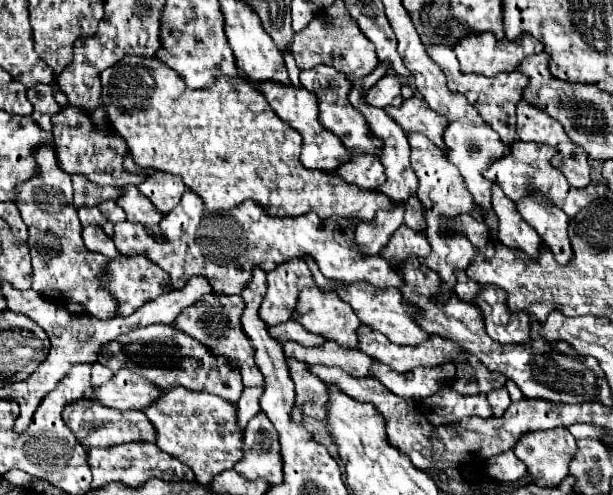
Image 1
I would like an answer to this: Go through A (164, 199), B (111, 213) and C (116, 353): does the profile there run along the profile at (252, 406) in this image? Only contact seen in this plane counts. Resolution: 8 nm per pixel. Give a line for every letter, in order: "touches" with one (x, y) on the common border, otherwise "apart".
A: apart
B: apart
C: touches (240, 395)

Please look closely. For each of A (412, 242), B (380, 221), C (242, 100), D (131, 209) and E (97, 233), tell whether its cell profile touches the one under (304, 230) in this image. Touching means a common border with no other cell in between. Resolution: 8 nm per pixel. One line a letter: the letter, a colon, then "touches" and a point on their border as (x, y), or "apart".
A: touches (387, 262)
B: touches (358, 248)
C: touches (266, 210)
D: touches (148, 230)
E: touches (116, 247)

